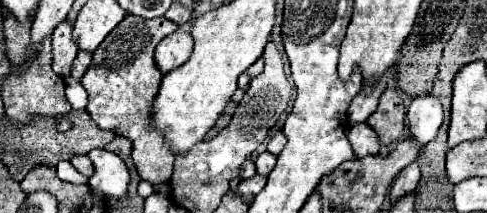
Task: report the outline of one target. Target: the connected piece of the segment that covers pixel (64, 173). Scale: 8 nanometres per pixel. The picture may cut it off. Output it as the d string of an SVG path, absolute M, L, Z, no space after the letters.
M60 161L60 163L56 165L56 171L58 171L58 177L60 177L60 179L70 181L70 183L86 183L86 181L88 181L86 177L82 177L82 175L72 167L70 161Z

